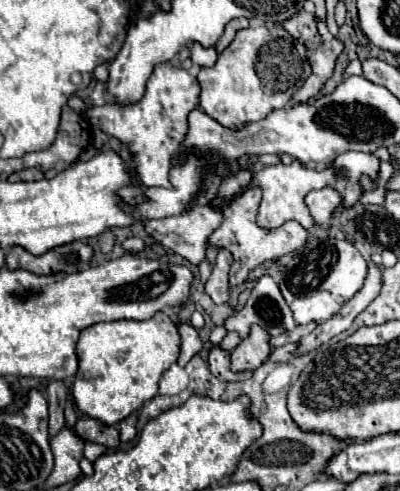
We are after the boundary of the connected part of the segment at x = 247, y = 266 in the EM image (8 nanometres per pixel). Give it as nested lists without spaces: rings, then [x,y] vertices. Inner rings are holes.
[[[245,186],[245,192],[239,192],[237,196],[233,196],[233,200],[229,200],[229,204],[221,206],[221,214],[223,214],[221,228],[217,228],[217,232],[213,232],[213,236],[209,236],[207,246],[217,246],[219,250],[229,250],[233,256],[233,268],[229,274],[229,282],[233,284],[233,288],[243,286],[247,276],[257,266],[261,266],[269,260],[277,260],[289,252],[295,252],[307,240],[307,230],[295,220],[285,222],[283,226],[273,228],[273,230],[261,228],[257,224],[259,202],[261,202],[261,190],[257,186]]]

